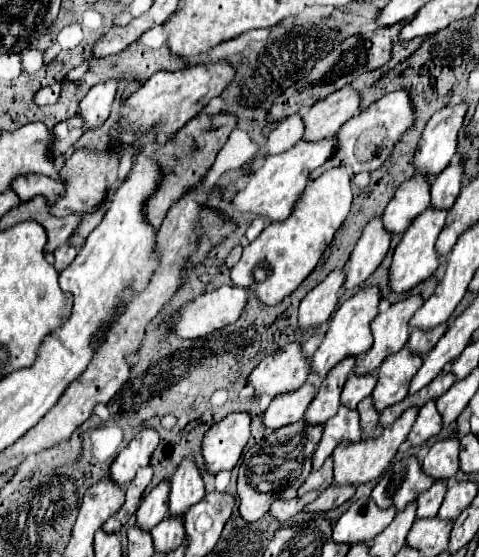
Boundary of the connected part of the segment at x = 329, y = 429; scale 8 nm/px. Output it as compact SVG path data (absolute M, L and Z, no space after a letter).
M340 406L336 416L324 424L324 434L322 440L314 452L314 468L320 468L324 460L332 454L332 450L342 442L350 440L356 442L362 438L362 428L360 428L360 414L358 410L350 410Z

